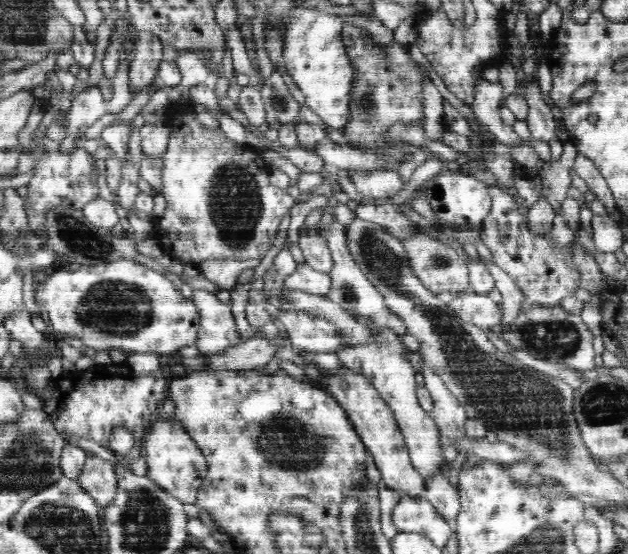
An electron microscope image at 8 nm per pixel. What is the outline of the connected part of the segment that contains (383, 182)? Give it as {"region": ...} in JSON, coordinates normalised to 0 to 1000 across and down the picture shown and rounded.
{"region":[[[559,309],[559,329],[565,334],[570,348],[578,356],[596,359],[626,356],[643,341],[643,327],[634,310],[562,310]]]}

